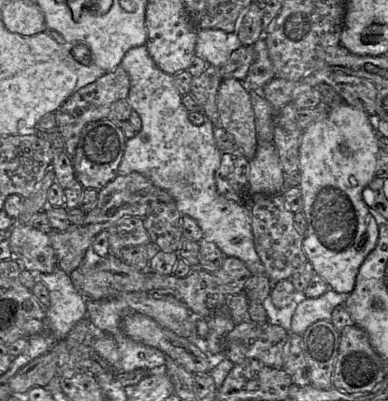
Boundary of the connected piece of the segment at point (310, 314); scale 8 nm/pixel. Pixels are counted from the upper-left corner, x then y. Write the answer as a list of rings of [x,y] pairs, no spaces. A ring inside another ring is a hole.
[[[328,289],[319,297],[306,297],[293,313],[289,332],[302,336],[311,324],[320,320],[331,320],[333,309],[338,305],[344,305],[348,295]]]

